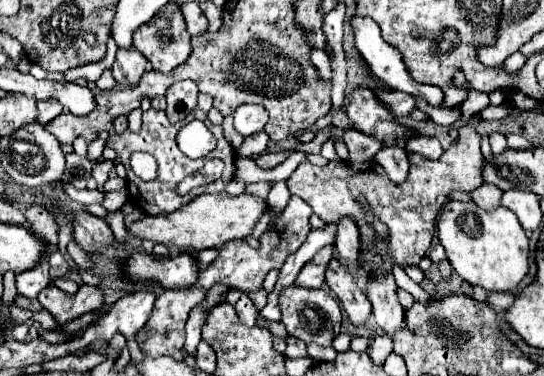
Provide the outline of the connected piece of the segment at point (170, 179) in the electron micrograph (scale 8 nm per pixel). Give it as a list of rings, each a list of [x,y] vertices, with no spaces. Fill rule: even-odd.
[[[198,107],[194,109],[194,113],[190,113],[186,119],[182,119],[180,125],[170,123],[164,111],[148,109],[148,111],[144,111],[144,115],[142,115],[142,129],[140,129],[138,133],[130,133],[130,131],[124,131],[122,135],[110,133],[110,137],[108,137],[108,141],[106,141],[106,145],[116,151],[116,155],[118,155],[120,161],[122,161],[122,165],[128,169],[128,193],[130,193],[130,201],[132,201],[134,205],[138,205],[142,211],[146,211],[148,215],[172,213],[174,209],[178,209],[178,207],[190,203],[190,201],[192,201],[190,197],[194,197],[194,195],[178,197],[178,195],[176,195],[176,185],[178,185],[186,175],[198,171],[198,169],[204,165],[204,161],[208,161],[210,157],[224,159],[224,161],[226,161],[226,167],[236,167],[236,163],[234,163],[236,153],[234,153],[234,149],[230,147],[230,143],[224,139],[222,127],[218,127],[218,125],[210,125],[210,123],[208,123],[210,131],[212,131],[214,137],[218,139],[218,147],[216,147],[208,157],[204,157],[204,159],[200,159],[200,161],[194,161],[194,159],[186,157],[186,155],[178,149],[176,135],[178,135],[178,131],[180,131],[188,121],[192,121],[192,119],[200,119],[200,121],[206,121],[206,123],[208,123],[206,113],[202,113],[202,109],[198,109]],[[202,117],[204,117],[204,119],[202,119]],[[134,151],[146,151],[146,153],[150,153],[150,155],[156,159],[156,163],[158,163],[158,177],[156,177],[154,181],[144,183],[144,181],[140,181],[140,179],[134,175],[134,171],[130,169],[130,155],[132,155]]]

